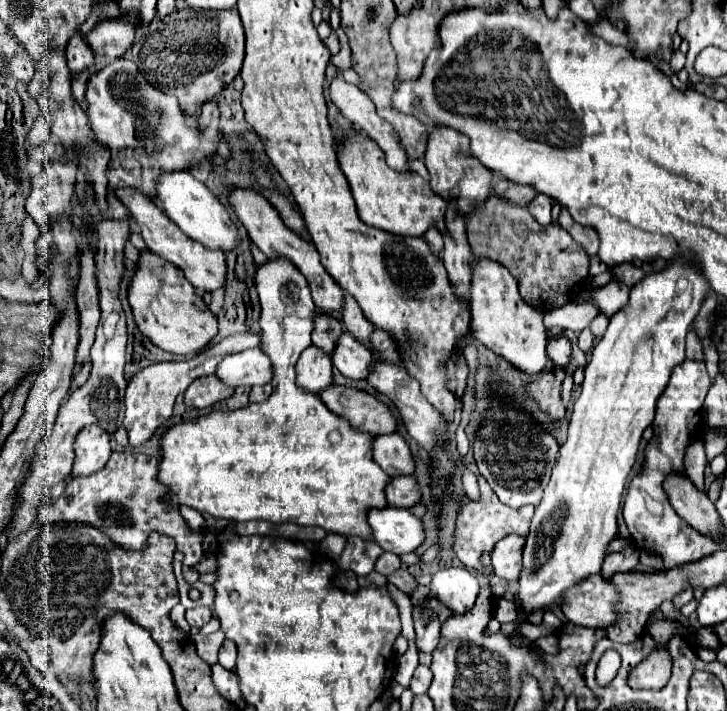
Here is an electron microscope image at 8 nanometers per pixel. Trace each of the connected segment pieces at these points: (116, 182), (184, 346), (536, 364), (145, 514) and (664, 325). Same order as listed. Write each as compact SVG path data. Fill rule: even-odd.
M109 63L101 71L93 73L87 83L87 113L89 123L95 131L99 143L111 149L111 163L107 169L109 179L109 211L107 217L127 219L127 209L117 201L113 189L137 187L147 197L155 199L155 179L159 171L191 169L201 159L211 159L217 153L217 141L209 143L199 137L197 125L187 127L187 117L181 113L177 99L159 93L155 87L147 85L133 63ZM121 127L137 127L135 131L111 131Z
M149 249L141 251L139 255L127 299L139 331L149 337L157 347L169 353L195 353L217 335L217 317L209 311L205 301L197 297L195 287L185 279L183 273L179 273L175 265L151 253Z
M475 259L471 271L471 335L521 371L539 373L547 365L547 331L543 327L543 313L521 299L517 281L505 265L491 259Z
M113 451L107 465L87 477L67 477L65 493L41 509L41 523L83 523L99 527L109 541L127 551L143 551L147 547L147 537L151 531L175 539L177 551L185 555L183 563L193 567L201 557L201 537L193 533L183 517L179 515L177 505L165 505L159 501L163 485L157 481L157 457L125 451Z
M677 257L665 269L647 273L629 295L629 303L609 317L607 333L595 345L589 365L585 367L585 379L581 395L575 401L569 437L559 449L559 459L553 467L551 479L545 487L543 499L535 509L531 531L523 547L523 569L519 573L519 609L527 619L539 609L561 607L567 589L579 585L585 577L599 573L607 555L609 543L617 535L617 513L621 505L621 493L627 475L635 463L639 441L643 431L653 423L655 403L669 383L673 367L685 359L685 335L697 317L703 301L709 293L709 281L703 277L697 263Z

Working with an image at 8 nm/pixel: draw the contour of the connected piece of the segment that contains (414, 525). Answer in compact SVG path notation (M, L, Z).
M369 509L367 521L373 529L373 541L381 545L383 551L401 555L415 551L423 543L421 519L409 509Z

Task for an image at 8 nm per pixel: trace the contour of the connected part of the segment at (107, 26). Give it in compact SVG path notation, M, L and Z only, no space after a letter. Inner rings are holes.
M129 15L119 21L105 21L95 25L93 33L87 35L87 43L95 53L105 53L109 57L121 57L135 41L137 17Z

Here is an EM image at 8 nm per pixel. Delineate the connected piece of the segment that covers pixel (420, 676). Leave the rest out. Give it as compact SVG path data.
M419 665L419 667L415 669L415 673L413 673L413 679L411 679L411 691L413 691L415 695L427 693L427 689L429 689L429 685L431 685L431 679L433 679L433 675L431 675L429 667Z

